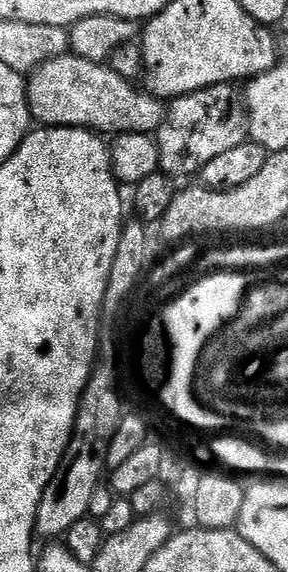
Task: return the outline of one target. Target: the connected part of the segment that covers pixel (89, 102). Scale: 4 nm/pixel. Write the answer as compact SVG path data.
M70 52L32 70L25 85L27 106L31 109L32 119L40 127L81 126L99 136L154 135L163 123L165 106L160 99L148 94L134 81L117 76L110 65L90 62Z

